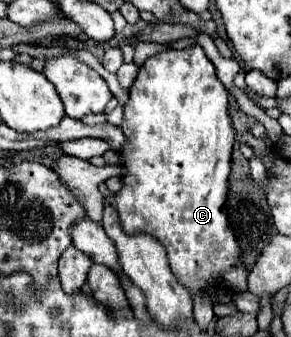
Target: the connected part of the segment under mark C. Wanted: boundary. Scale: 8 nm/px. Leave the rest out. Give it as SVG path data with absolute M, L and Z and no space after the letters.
M199 45L189 47L189 49L169 49L163 53L153 55L151 59L147 59L141 67L139 67L139 75L135 79L135 83L129 89L129 101L123 107L123 123L121 129L127 137L125 141L125 149L119 151L123 161L123 187L117 191L115 195L115 209L119 213L119 221L121 227L125 229L125 233L135 235L135 233L147 233L155 239L161 241L161 245L167 251L167 259L171 265L173 275L177 277L177 281L191 293L191 295L211 295L211 293L229 293L231 289L223 283L223 273L235 265L239 265L241 261L241 251L239 251L239 243L237 237L229 225L229 215L225 209L225 201L227 201L227 189L229 189L229 173L231 173L231 153L233 153L233 143L235 143L235 131L231 125L231 117L229 117L229 93L223 87L223 83L217 79L215 67L213 63L207 59L207 55L203 53L203 49Z

